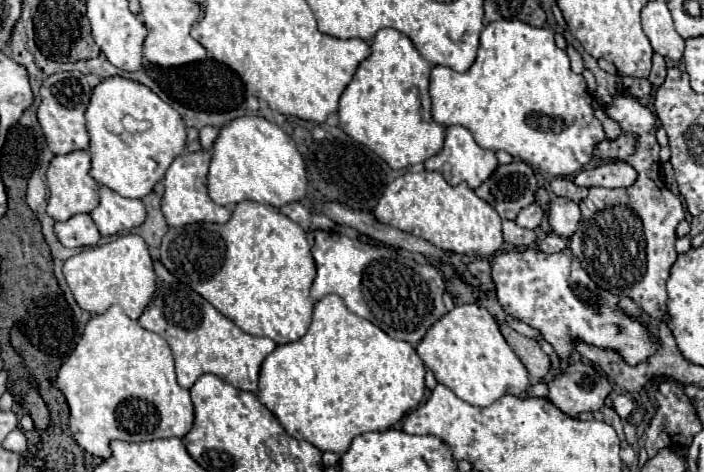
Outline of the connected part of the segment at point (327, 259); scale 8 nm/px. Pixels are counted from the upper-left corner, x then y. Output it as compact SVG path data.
M311 231L309 241L317 265L317 277L311 285L315 301L335 293L351 313L371 321L389 337L411 345L417 345L427 329L447 313L443 305L445 283L433 265L421 265L393 249L371 247L333 231Z

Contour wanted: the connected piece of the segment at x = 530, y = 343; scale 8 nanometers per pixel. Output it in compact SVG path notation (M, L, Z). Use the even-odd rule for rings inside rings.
M501 327L501 333L505 335L505 339L511 343L513 351L517 353L517 357L521 359L521 363L525 365L525 369L529 371L529 381L531 385L539 383L541 379L545 379L545 375L549 373L549 355L541 349L541 345L533 339L527 339L519 333L515 333L513 329L509 327ZM513 337L513 341L511 341Z

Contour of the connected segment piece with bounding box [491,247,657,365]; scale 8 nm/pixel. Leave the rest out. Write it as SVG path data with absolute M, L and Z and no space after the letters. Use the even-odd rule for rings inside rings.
M533 247L523 251L503 251L491 259L491 265L499 303L517 319L539 329L561 359L575 353L569 345L571 339L601 349L615 349L629 365L637 365L657 351L657 339L639 321L617 309L617 297L591 281L571 249L555 255L547 255Z

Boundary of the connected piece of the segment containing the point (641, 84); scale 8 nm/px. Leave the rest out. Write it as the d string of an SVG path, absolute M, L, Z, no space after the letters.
M621 77L621 83L625 91L633 97L645 97L651 93L651 83L647 79L637 79L637 77Z

